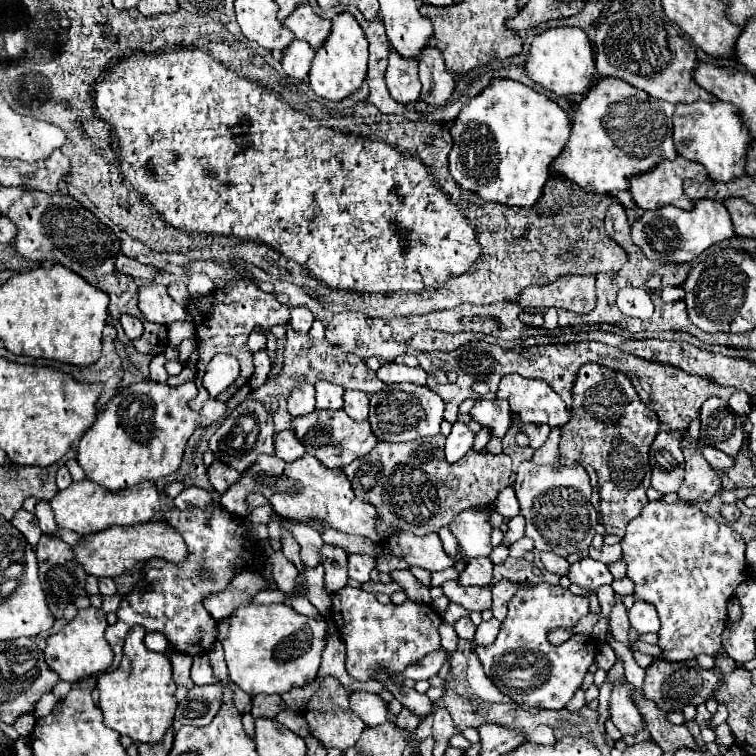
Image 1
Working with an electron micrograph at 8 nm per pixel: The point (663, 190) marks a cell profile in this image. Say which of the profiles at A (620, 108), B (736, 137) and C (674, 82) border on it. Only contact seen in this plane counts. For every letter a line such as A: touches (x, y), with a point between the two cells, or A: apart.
A: touches (649, 170)
B: touches (696, 162)
C: apart

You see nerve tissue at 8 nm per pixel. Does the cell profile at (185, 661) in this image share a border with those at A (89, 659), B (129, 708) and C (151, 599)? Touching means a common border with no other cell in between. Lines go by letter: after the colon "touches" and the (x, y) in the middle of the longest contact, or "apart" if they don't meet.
A: apart
B: touches (171, 672)
C: touches (185, 653)

